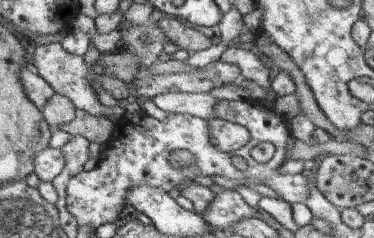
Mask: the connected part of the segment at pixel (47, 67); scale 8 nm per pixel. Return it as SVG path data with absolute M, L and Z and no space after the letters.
M52 43L38 46L34 56L34 69L41 75L57 93L66 96L77 109L83 109L96 117L107 117L120 119L125 116L124 110L117 105L114 107L106 107L98 98L95 89L94 79L97 76L99 68L92 67L85 63L83 57L69 54L61 43Z

